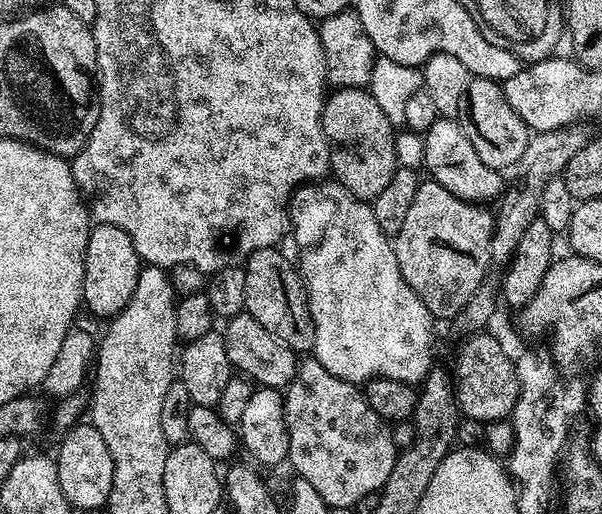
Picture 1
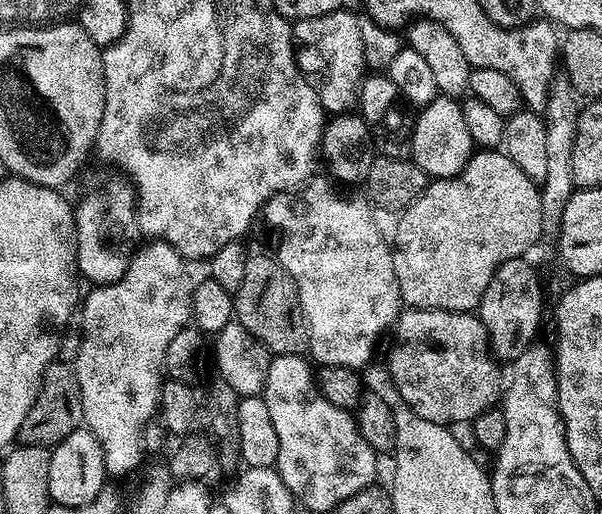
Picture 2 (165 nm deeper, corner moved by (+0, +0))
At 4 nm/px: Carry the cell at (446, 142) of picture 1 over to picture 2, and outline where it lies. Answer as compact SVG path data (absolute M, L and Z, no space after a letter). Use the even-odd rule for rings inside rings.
M436 95L415 114L416 125L412 132L410 131L411 161L417 164L428 178L453 179L464 169L474 151L470 130L466 130L466 122L462 118L461 101L451 96Z

